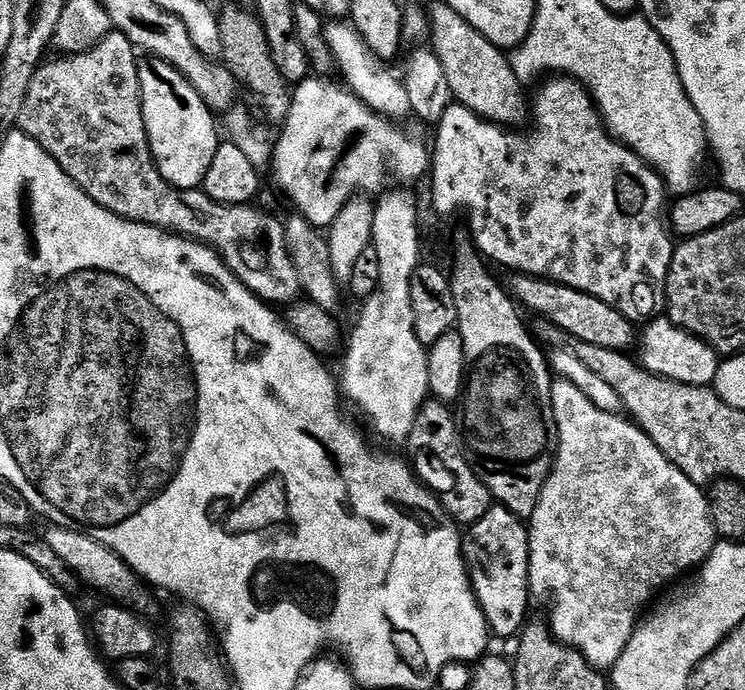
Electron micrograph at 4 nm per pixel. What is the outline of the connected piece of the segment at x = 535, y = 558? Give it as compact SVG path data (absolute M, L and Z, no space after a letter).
M557 379L555 383L552 388L552 404L550 400L550 420L554 425L554 463L540 492L536 509L530 517L530 523L527 525L528 591L533 601L541 600L542 603L548 604L546 623L555 639L580 652L593 668L611 670L622 654L622 650L628 645L628 639L636 630L636 625L642 616L640 608L646 607L651 602L652 595L659 588L666 587L671 580L678 579L683 572L691 573L699 569L712 552L718 537L716 527L712 524L710 500L705 489L690 478L686 478L682 470L675 468L641 428L636 427L631 419L622 420L619 417L621 415L598 410L598 406L594 406L594 402L590 402L590 398L586 398L586 394L582 394L582 390L578 390L568 380Z

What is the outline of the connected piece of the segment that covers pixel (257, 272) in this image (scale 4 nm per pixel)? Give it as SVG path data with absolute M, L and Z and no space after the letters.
M112 30L104 39L98 41L97 44L93 45L86 52L60 54L56 57L58 57L57 60L50 61L51 59L49 59L47 62L41 63L40 67L37 68L34 78L30 82L30 90L26 90L25 101L22 102L21 112L18 117L19 131L23 132L25 136L29 136L34 142L38 142L38 146L42 146L42 150L46 150L46 154L50 154L50 158L54 158L54 162L58 162L58 166L63 172L98 206L110 210L115 216L120 216L124 220L133 220L139 224L149 224L155 228L162 228L166 232L175 232L181 236L187 236L197 242L207 244L209 248L213 248L215 252L220 253L220 259L232 271L233 276L239 278L261 300L272 306L277 306L276 304L280 304L280 306L292 304L301 295L301 291L298 274L294 270L292 259L286 246L284 224L281 221L276 221L272 216L267 216L264 212L259 212L256 206L249 206L247 204L233 204L231 206L227 204L216 204L209 196L205 196L199 191L181 190L172 184L167 184L160 177L156 169L151 150L147 146L141 147L145 143L146 133L144 131L144 115L140 109L138 52L137 49L133 48L132 43L120 32Z

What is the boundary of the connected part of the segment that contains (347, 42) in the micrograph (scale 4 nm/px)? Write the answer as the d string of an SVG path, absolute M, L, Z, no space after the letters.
M351 23L332 24L323 29L322 37L327 44L331 59L340 67L340 72L344 75L343 83L350 91L356 95L360 101L373 112L380 113L381 116L389 118L400 118L396 116L409 115L411 111L410 98L406 98L404 86L399 75L391 76L382 65L379 64L377 57L368 49L364 40L356 33L356 29Z

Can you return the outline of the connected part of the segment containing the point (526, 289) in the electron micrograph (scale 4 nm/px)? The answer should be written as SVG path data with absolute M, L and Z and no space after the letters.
M513 273L506 283L513 299L523 304L534 313L546 318L550 323L588 345L605 347L615 352L624 352L633 347L636 340L635 325L616 308L612 308L601 299L594 298L576 288L566 287L556 281L543 277L527 276L524 273Z

